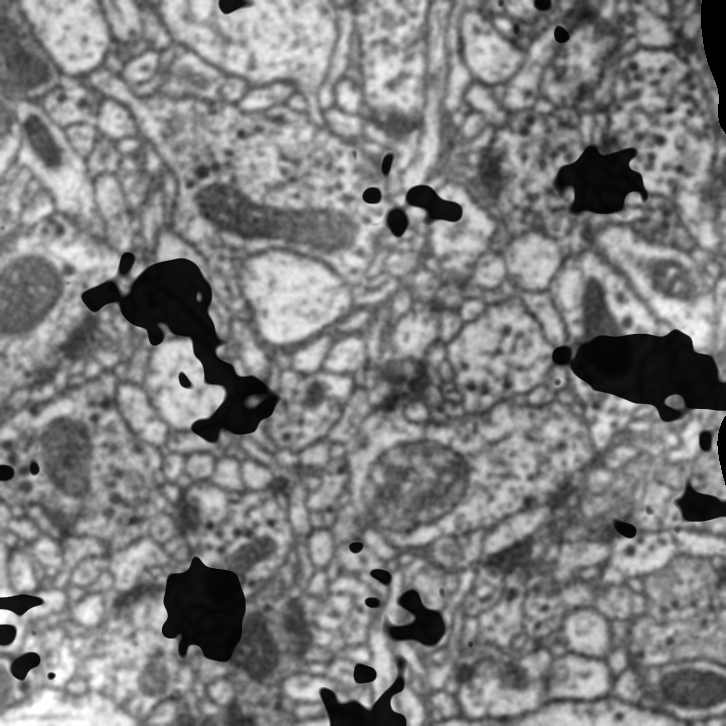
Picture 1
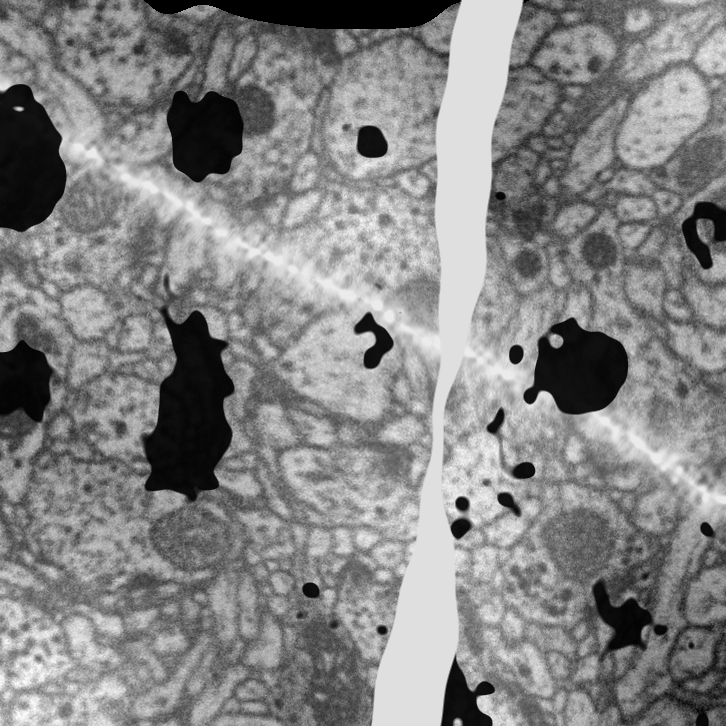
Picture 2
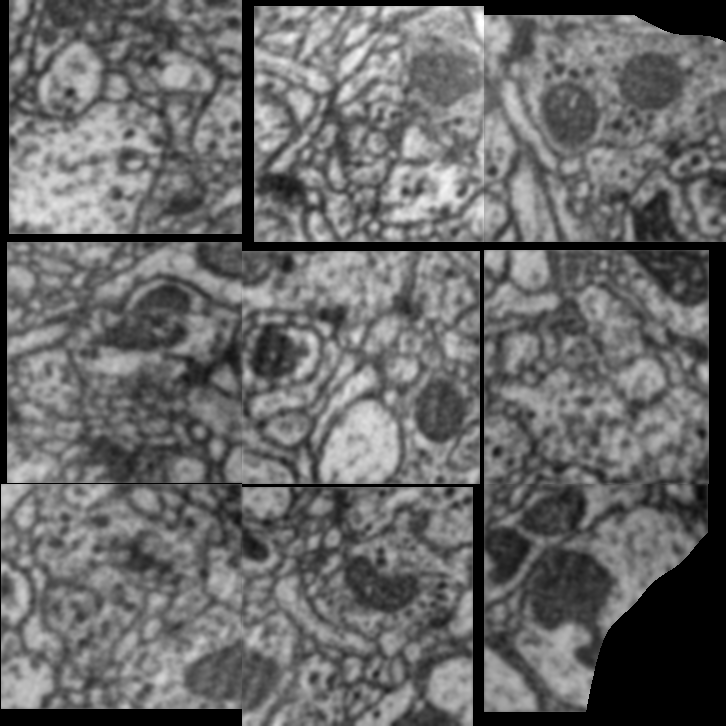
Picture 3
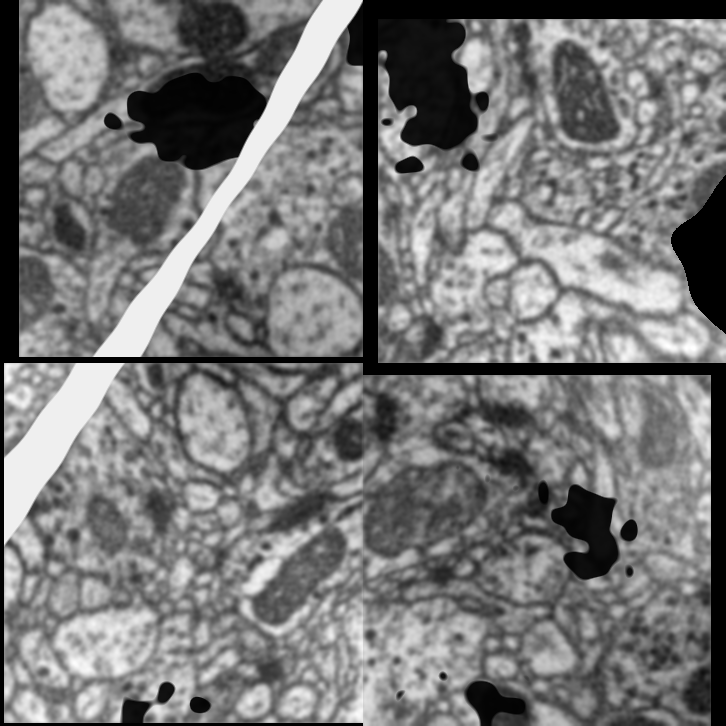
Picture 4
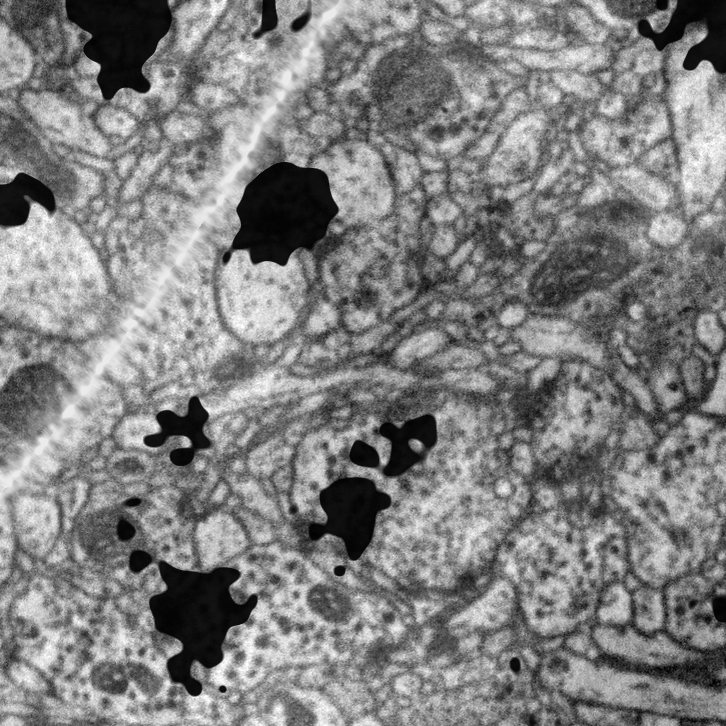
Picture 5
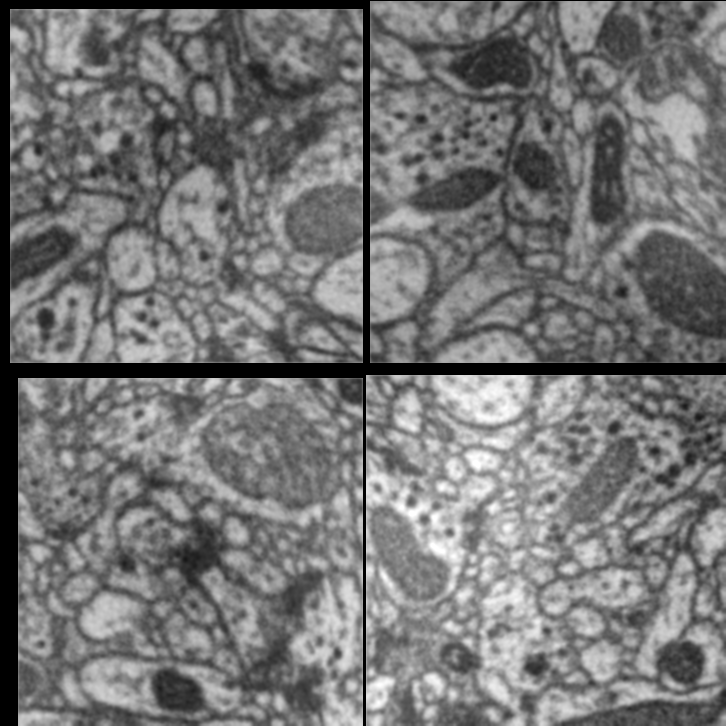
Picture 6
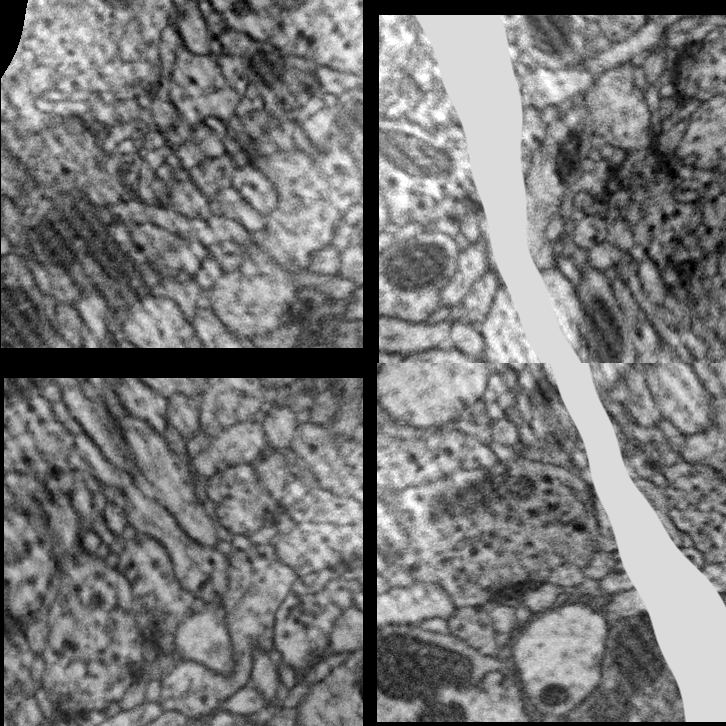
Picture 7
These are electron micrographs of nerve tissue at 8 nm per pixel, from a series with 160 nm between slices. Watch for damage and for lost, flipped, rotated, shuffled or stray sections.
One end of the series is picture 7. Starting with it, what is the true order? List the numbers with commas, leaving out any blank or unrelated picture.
7, 3, 4, 6, 1, 2, 5

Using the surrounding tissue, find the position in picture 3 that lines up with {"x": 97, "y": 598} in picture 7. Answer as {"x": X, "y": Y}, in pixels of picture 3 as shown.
{"x": 660, "y": 277}

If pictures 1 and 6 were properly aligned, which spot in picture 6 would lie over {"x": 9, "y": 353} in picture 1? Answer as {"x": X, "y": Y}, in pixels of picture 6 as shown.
{"x": 702, "y": 344}

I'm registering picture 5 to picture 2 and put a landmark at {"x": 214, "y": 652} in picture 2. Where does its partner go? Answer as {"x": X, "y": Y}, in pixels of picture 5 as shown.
{"x": 583, "y": 384}

